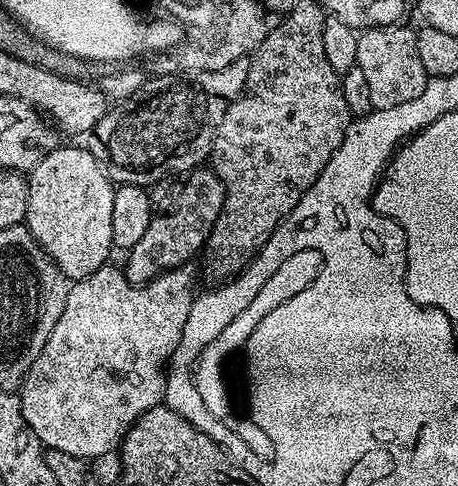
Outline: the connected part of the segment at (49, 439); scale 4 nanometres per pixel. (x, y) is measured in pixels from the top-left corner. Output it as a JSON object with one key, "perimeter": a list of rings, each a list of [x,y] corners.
{"perimeter":[[[112,262],[103,264],[101,268],[94,270],[94,274],[75,281],[69,287],[65,308],[62,310],[58,322],[54,322],[54,330],[50,330],[50,338],[46,338],[46,346],[42,346],[42,354],[38,354],[38,358],[34,358],[30,370],[24,375],[18,389],[22,414],[26,418],[30,430],[34,430],[34,434],[45,449],[62,450],[66,454],[79,456],[85,462],[91,461],[93,458],[107,457],[107,452],[112,447],[113,451],[123,441],[124,436],[134,426],[134,422],[138,418],[142,418],[142,414],[146,414],[146,410],[161,407],[166,390],[166,365],[172,352],[178,346],[178,338],[182,338],[182,326],[186,326],[186,317],[190,314],[190,306],[194,299],[191,267],[171,268],[169,272],[163,272],[161,276],[155,276],[153,280],[147,280],[145,284],[131,284],[123,271],[119,267],[115,268],[114,264]]]}

